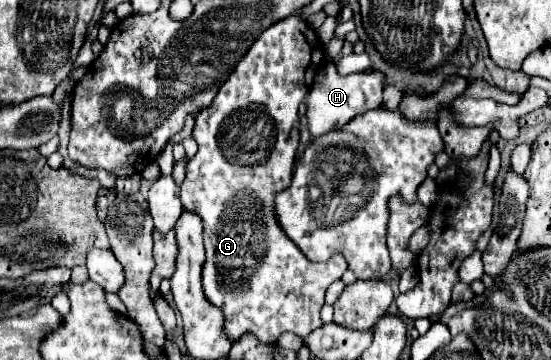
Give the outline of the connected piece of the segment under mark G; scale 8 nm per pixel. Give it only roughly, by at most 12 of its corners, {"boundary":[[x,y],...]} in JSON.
{"boundary":[[288,16],[196,116],[204,294],[274,344],[348,270],[276,222],[324,46]]}

